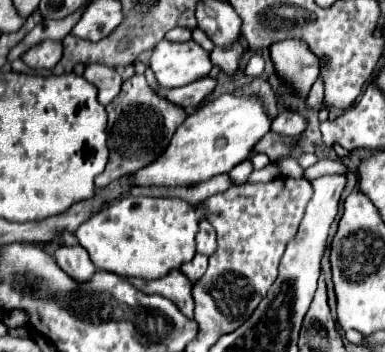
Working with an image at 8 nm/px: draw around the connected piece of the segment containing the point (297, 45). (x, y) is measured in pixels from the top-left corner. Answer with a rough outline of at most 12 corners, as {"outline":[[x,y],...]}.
{"outline":[[303,40],[271,46],[277,74],[305,98],[319,58]]}

